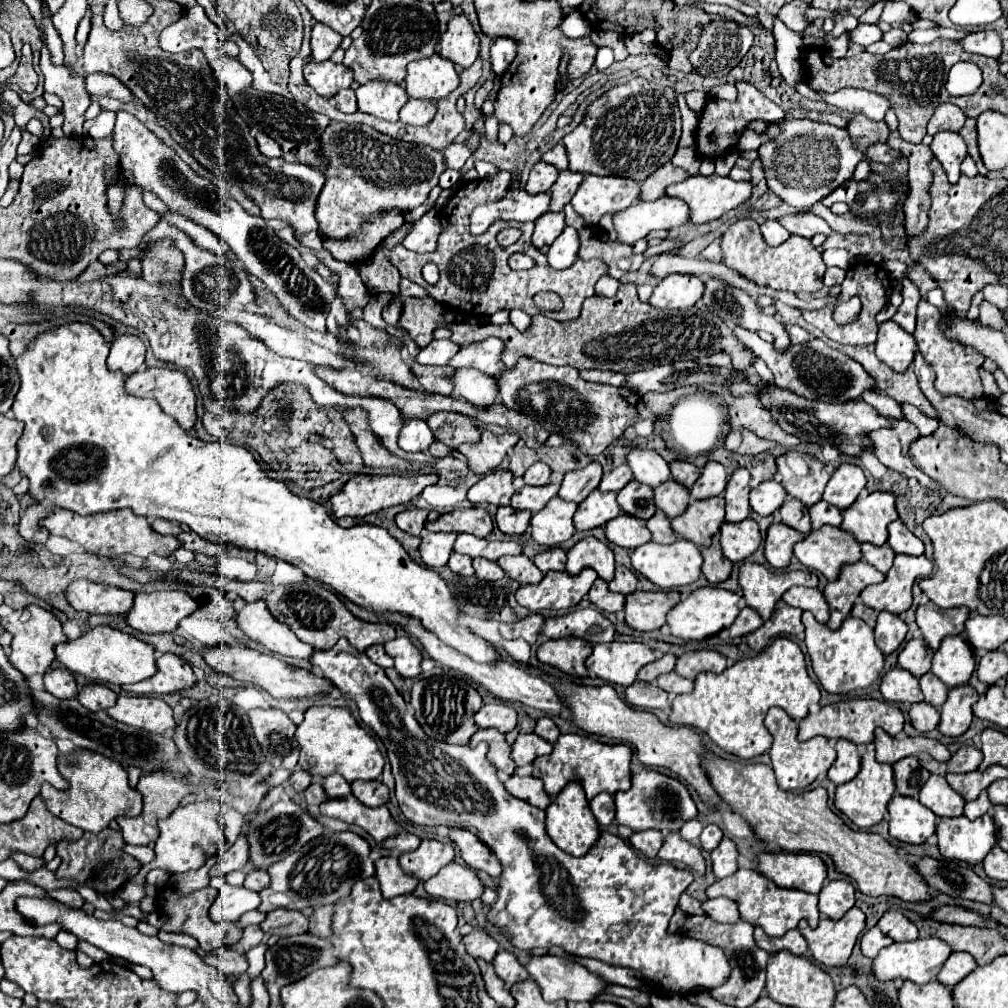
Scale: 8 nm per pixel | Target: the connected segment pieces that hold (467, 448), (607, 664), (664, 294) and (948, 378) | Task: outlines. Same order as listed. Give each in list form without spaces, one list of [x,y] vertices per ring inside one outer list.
[[[483,432],[479,442],[463,444],[457,450],[465,456],[469,470],[473,474],[483,476],[483,474],[489,474],[491,470],[495,470],[503,462],[503,458],[517,444],[517,440],[519,440],[517,434],[495,436],[491,432]]]
[[[609,642],[595,644],[593,654],[587,660],[589,672],[605,682],[631,686],[637,672],[655,660],[653,650],[641,642]]]
[[[671,274],[655,286],[647,304],[661,310],[663,308],[683,310],[683,308],[691,308],[703,296],[703,290],[705,284],[701,278],[687,274]]]
[[[921,300],[917,304],[917,328],[913,332],[917,346],[919,346],[919,352],[925,356],[925,360],[933,366],[933,370],[937,374],[935,388],[945,396],[955,394],[955,396],[961,396],[965,400],[981,398],[983,386],[981,386],[981,378],[979,378],[979,368],[983,366],[985,358],[971,348],[963,348],[961,344],[947,340],[939,328],[939,316],[941,314],[935,306],[931,306],[927,300]]]

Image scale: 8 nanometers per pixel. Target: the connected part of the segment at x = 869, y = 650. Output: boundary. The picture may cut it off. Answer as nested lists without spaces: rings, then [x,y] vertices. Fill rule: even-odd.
[[[803,612],[805,624],[805,646],[811,658],[813,672],[817,674],[821,686],[831,694],[847,694],[851,690],[871,686],[883,672],[883,652],[877,648],[873,638],[873,628],[863,620],[849,616],[839,630],[829,630],[827,624],[819,624],[811,612]]]

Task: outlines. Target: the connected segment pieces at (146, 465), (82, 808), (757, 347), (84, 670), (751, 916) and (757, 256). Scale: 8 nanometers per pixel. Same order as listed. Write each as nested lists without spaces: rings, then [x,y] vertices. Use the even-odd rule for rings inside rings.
[[[67,324],[39,334],[25,354],[19,356],[17,372],[21,388],[11,410],[17,420],[25,422],[23,436],[17,442],[17,468],[27,476],[33,500],[47,500],[57,508],[81,516],[131,508],[135,516],[187,524],[205,540],[225,546],[233,544],[295,564],[305,576],[331,586],[337,594],[365,610],[375,614],[399,612],[417,618],[423,628],[433,632],[441,642],[479,664],[497,664],[501,660],[493,644],[459,622],[461,610],[445,580],[431,568],[411,560],[405,548],[385,528],[373,524],[341,528],[321,504],[295,496],[283,482],[267,478],[247,448],[225,442],[203,442],[187,434],[155,400],[127,394],[123,374],[109,372],[105,364],[107,354],[109,344],[93,326]]]
[[[75,750],[59,756],[59,772],[69,782],[69,788],[61,792],[49,784],[43,784],[39,796],[43,798],[47,810],[63,822],[73,824],[85,832],[97,834],[119,816],[139,816],[141,796],[127,784],[127,772],[121,764],[115,764],[115,760],[107,760],[105,756],[99,756],[95,752]]]
[[[733,328],[735,336],[739,340],[751,340],[751,350],[757,356],[763,356],[763,362],[769,366],[769,370],[775,376],[775,384],[783,390],[795,392],[797,396],[803,396],[807,400],[819,400],[819,402],[851,402],[859,400],[865,390],[875,390],[877,384],[867,376],[861,364],[851,360],[839,350],[829,348],[823,340],[815,338],[811,342],[799,344],[799,346],[787,346],[787,352],[779,352],[773,344],[763,342],[755,332]]]
[[[97,626],[83,634],[77,640],[65,642],[57,646],[57,660],[63,662],[75,674],[81,674],[93,682],[109,682],[109,684],[133,684],[141,682],[157,672],[155,666],[155,648],[137,640],[131,634],[113,630],[109,626]]]
[[[739,868],[735,874],[717,880],[715,884],[711,884],[705,892],[709,898],[719,898],[719,896],[727,896],[733,902],[737,902],[739,906],[739,914],[741,920],[749,922],[751,926],[759,926],[767,932],[767,936],[779,938],[785,932],[797,928],[799,920],[807,920],[811,928],[815,928],[819,924],[819,908],[817,908],[817,896],[803,892],[803,890],[785,890],[785,888],[777,888],[771,880],[767,880],[765,876],[761,876],[755,870],[743,870]]]
[[[746,218],[733,222],[727,228],[727,232],[723,234],[721,248],[723,248],[723,262],[759,286],[769,286],[773,290],[787,290],[793,294],[817,292],[823,286],[821,278],[823,278],[827,266],[825,266],[819,250],[807,238],[793,234],[793,236],[789,236],[789,240],[785,244],[771,248],[763,242],[759,224]]]

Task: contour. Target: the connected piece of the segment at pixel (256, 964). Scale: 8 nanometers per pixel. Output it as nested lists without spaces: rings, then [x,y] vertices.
[[[261,942],[246,953],[248,961],[247,973],[250,978],[259,976],[265,967],[265,953],[268,946],[266,943]]]

